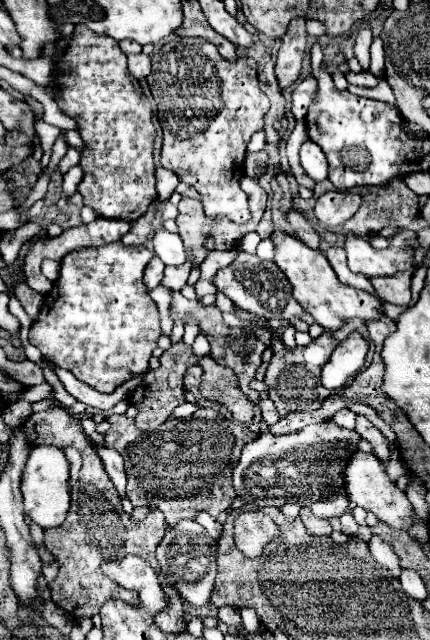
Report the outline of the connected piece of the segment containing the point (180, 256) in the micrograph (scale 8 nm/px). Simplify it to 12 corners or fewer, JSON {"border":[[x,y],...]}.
{"border":[[158,226],[152,234],[154,254],[172,266],[186,262],[176,232]]}

